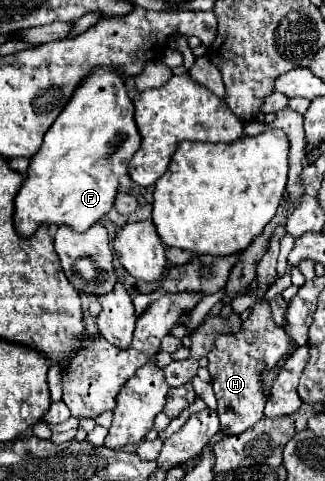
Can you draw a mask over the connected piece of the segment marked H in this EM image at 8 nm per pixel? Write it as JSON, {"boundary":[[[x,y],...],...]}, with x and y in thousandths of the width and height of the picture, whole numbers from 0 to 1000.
{"boundary":[[[858,466],[840,478],[840,491],[828,499],[828,516],[803,545],[791,549],[791,632],[772,640],[772,653],[760,665],[742,669],[742,682],[711,694],[668,694],[662,715],[637,736],[637,769],[649,778],[652,805],[668,832],[668,863],[680,869],[680,894],[686,906],[717,906],[735,898],[754,898],[785,877],[809,869],[809,844],[815,844],[815,811],[809,811],[809,782],[834,773],[877,740],[908,732],[914,715],[889,703],[871,678],[852,678],[828,628],[815,624],[815,611],[840,582],[852,578],[852,532],[865,495],[877,491],[877,470]]]}

